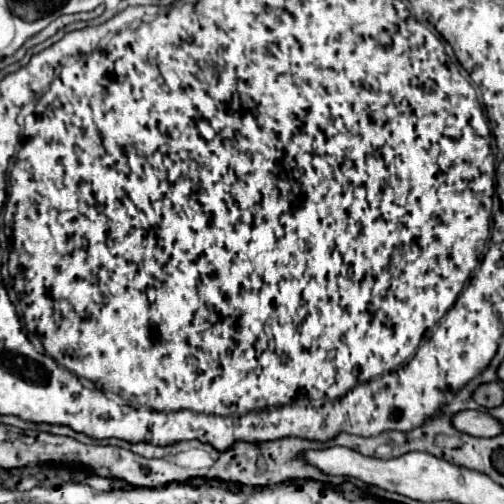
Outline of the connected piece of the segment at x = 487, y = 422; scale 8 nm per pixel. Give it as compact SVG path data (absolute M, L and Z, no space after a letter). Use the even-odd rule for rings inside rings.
M462 410L452 416L452 424L458 432L466 432L470 436L490 438L502 432L502 426L496 418L480 410Z

